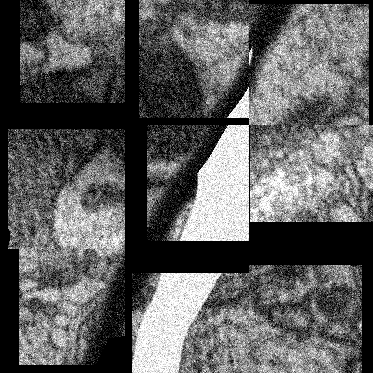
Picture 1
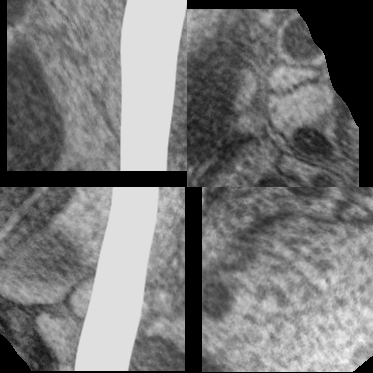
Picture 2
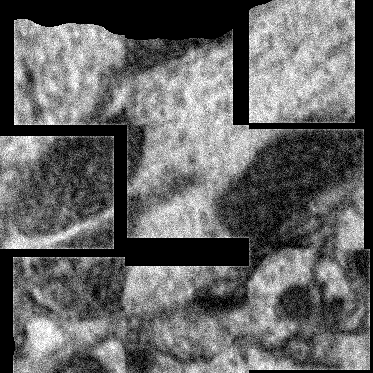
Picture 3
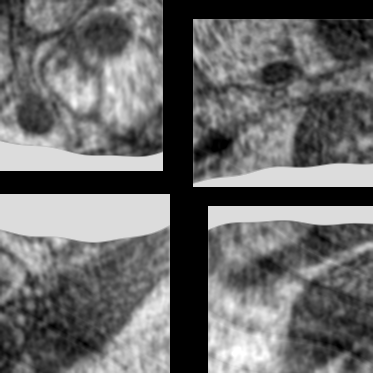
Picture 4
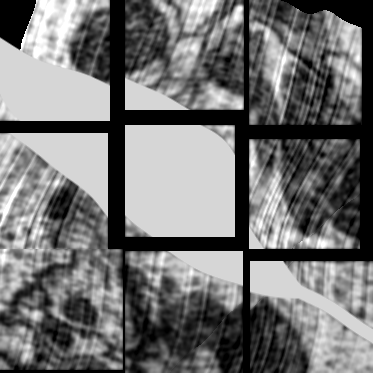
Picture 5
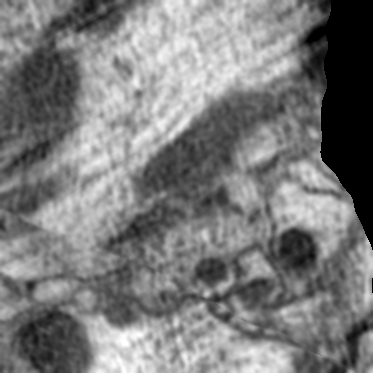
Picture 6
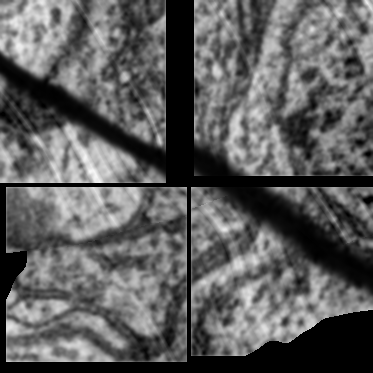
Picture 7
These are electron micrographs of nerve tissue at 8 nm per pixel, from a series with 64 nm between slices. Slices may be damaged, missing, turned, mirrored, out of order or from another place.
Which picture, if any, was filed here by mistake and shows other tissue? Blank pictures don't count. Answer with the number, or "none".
7

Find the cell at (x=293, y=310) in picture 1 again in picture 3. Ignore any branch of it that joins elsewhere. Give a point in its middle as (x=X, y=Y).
(x=300, y=351)

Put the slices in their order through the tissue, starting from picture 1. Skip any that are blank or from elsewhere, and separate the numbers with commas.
1, 6, 2, 5, 3, 4

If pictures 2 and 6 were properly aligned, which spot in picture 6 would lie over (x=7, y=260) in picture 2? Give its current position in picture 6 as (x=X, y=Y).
(x=7, y=232)

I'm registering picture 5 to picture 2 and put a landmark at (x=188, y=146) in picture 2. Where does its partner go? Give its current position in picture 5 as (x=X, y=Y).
(x=199, y=316)

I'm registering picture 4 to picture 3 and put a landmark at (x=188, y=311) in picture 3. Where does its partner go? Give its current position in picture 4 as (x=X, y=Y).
(x=233, y=129)

